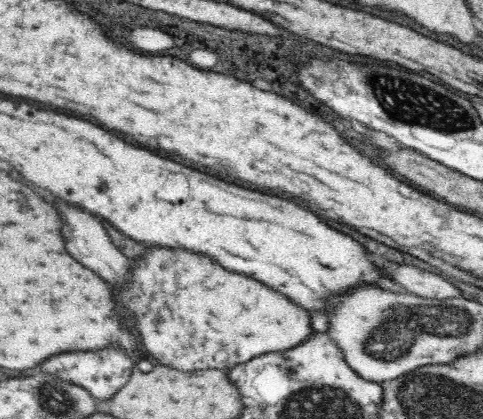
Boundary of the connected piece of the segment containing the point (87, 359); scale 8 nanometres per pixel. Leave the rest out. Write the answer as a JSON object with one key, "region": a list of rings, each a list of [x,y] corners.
{"region":[[[112,344],[108,348],[94,350],[94,352],[62,352],[58,356],[52,356],[50,360],[44,360],[36,367],[39,368],[38,374],[44,373],[66,380],[68,383],[86,389],[95,399],[107,400],[128,382],[135,366],[134,361],[128,357],[123,348]]]}

